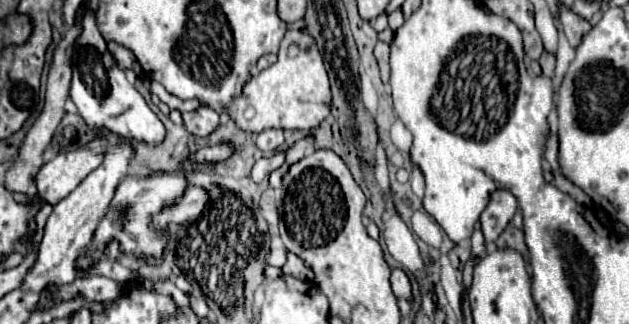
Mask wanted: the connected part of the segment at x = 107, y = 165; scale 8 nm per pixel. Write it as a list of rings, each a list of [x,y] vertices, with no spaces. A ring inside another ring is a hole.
[[[118,142],[114,148],[108,150],[102,164],[68,198],[64,198],[62,202],[58,202],[52,208],[52,214],[46,220],[44,236],[42,236],[42,242],[38,248],[38,260],[34,260],[34,268],[30,268],[30,272],[26,274],[26,280],[22,280],[20,290],[40,292],[48,284],[62,284],[64,286],[76,278],[74,260],[86,248],[86,244],[90,246],[94,228],[98,226],[100,218],[106,214],[106,208],[114,196],[114,190],[128,170],[130,156],[132,156],[130,144]]]

